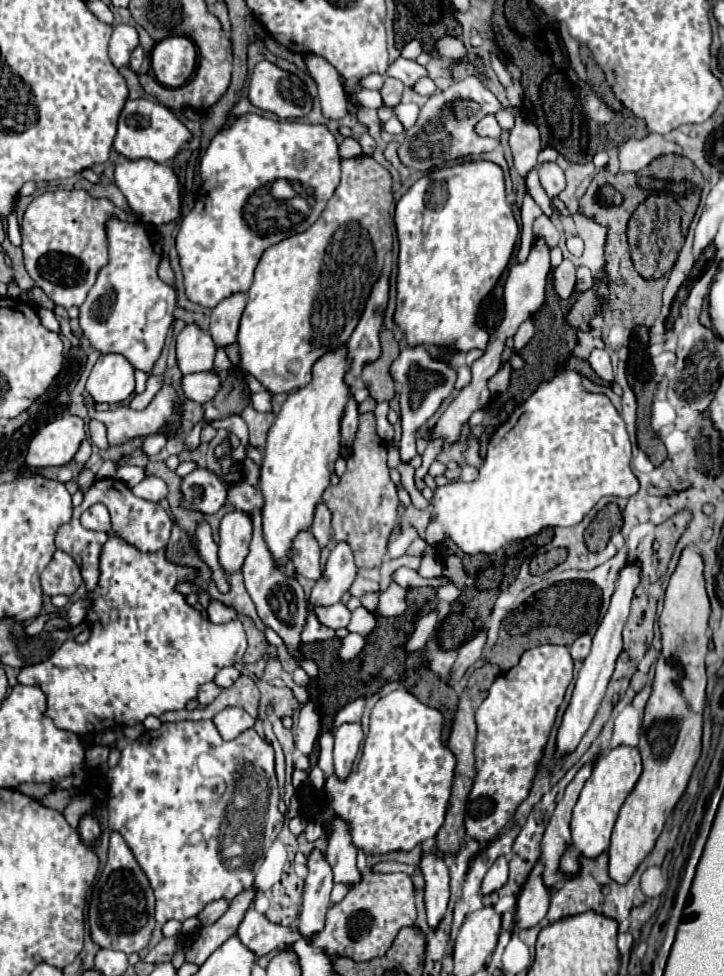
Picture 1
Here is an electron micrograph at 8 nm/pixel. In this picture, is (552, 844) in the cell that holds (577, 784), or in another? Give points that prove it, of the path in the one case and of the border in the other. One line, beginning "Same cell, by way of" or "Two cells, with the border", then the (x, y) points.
Same cell, by way of (552, 843)

